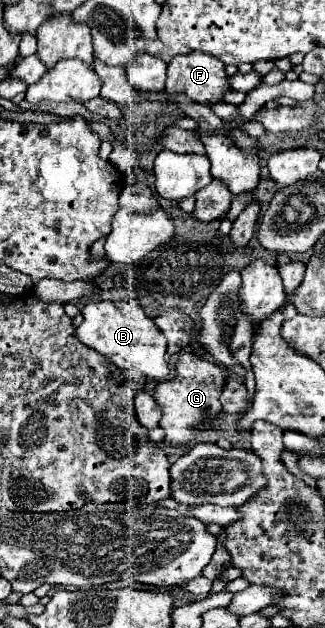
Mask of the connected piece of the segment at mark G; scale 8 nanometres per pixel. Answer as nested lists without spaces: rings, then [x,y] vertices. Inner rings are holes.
[[[181,354],[179,356],[177,366],[175,366],[175,376],[171,380],[157,384],[153,390],[153,398],[157,400],[161,414],[163,414],[159,420],[159,426],[167,434],[163,446],[185,444],[195,434],[193,428],[199,422],[207,420],[209,416],[215,418],[221,414],[219,394],[223,390],[223,384],[225,384],[225,378],[223,378],[223,370],[219,368],[219,364],[209,362],[209,360],[195,356],[195,354]]]

